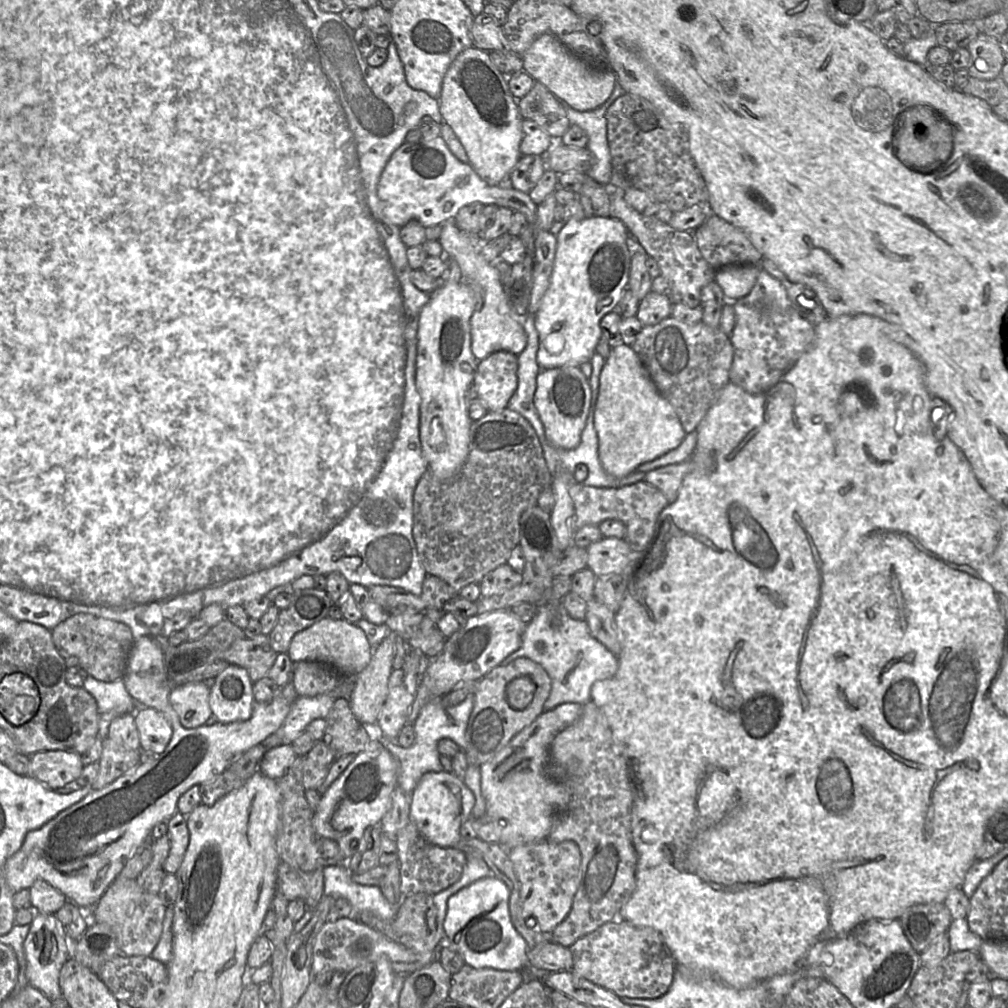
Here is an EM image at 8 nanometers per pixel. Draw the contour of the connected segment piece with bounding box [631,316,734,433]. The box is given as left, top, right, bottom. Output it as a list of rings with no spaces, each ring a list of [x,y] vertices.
[[[669,316],[658,324],[644,326],[631,347],[642,360],[658,391],[673,406],[685,432],[697,430],[720,391],[730,382],[734,349],[729,336],[719,327],[710,327],[703,321],[686,324]]]

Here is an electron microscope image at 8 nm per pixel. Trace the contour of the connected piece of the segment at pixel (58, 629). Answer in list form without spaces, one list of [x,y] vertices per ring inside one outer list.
[[[79,613],[59,623],[51,630],[51,635],[60,655],[64,659],[78,657],[80,665],[88,675],[104,682],[123,679],[129,652],[134,643],[131,629],[124,623]]]

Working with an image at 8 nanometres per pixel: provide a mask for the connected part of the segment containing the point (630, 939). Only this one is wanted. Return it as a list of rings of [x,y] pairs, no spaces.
[[[623,919],[601,925],[569,948],[573,956],[573,973],[614,992],[620,998],[655,999],[662,996],[671,986],[677,969],[675,959],[659,932]]]

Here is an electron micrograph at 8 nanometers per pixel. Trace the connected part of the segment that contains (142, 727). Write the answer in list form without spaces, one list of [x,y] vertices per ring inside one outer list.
[[[149,707],[138,708],[134,719],[139,731],[140,750],[151,751],[156,755],[162,753],[173,734],[168,720],[160,712]]]

